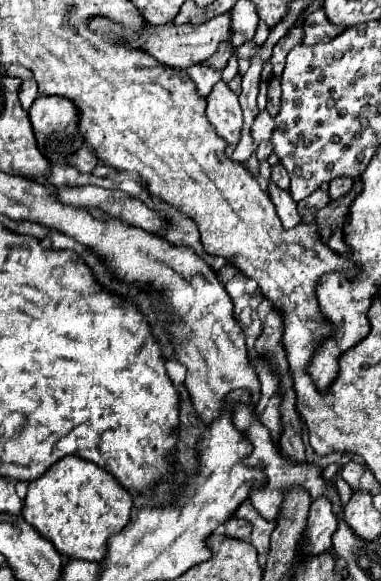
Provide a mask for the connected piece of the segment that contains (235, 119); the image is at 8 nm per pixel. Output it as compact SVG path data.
M220 81L212 87L206 101L208 101L206 117L214 125L216 133L228 145L238 143L240 129L242 129L242 109L238 103L238 95L230 91L224 81Z

